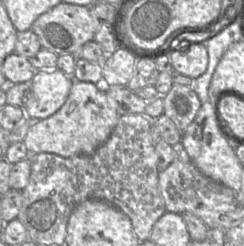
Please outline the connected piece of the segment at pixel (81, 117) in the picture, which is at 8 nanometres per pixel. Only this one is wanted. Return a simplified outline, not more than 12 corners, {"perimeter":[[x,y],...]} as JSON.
{"perimeter":[[74,80],[31,126],[29,154],[91,155],[119,117],[105,86]]}

